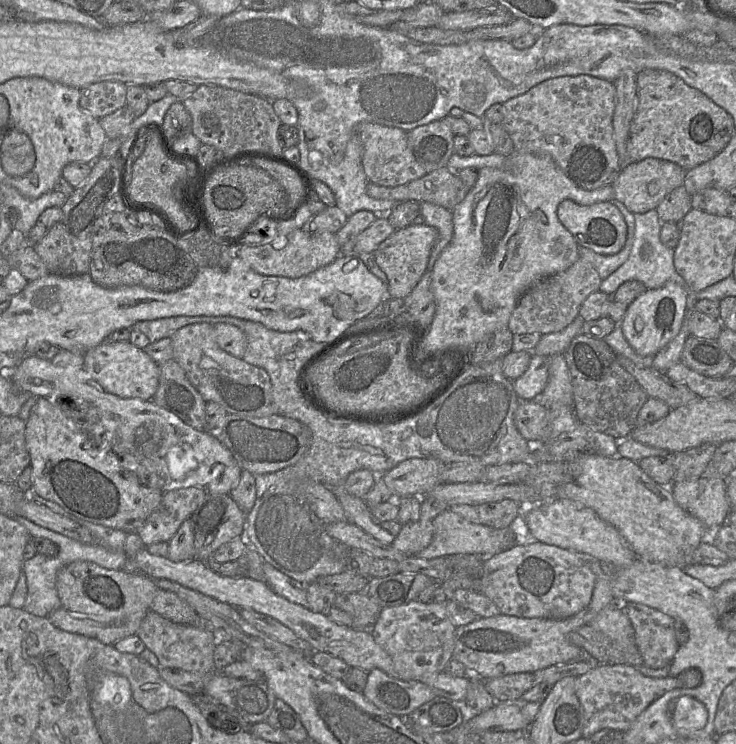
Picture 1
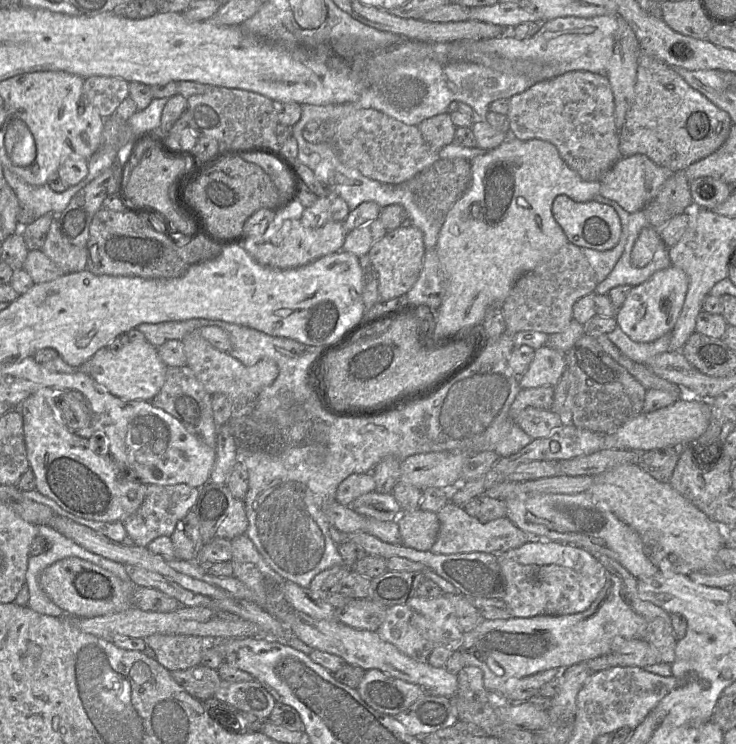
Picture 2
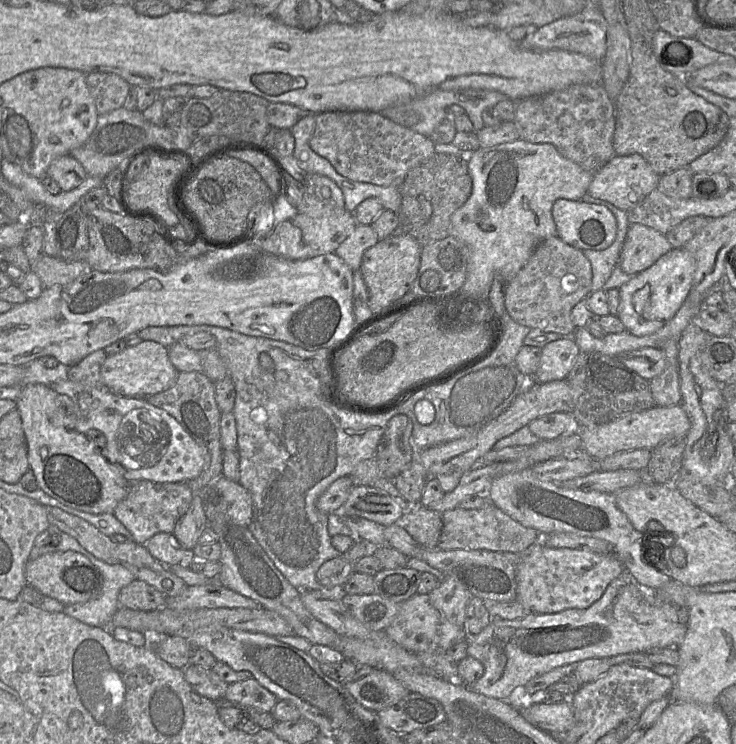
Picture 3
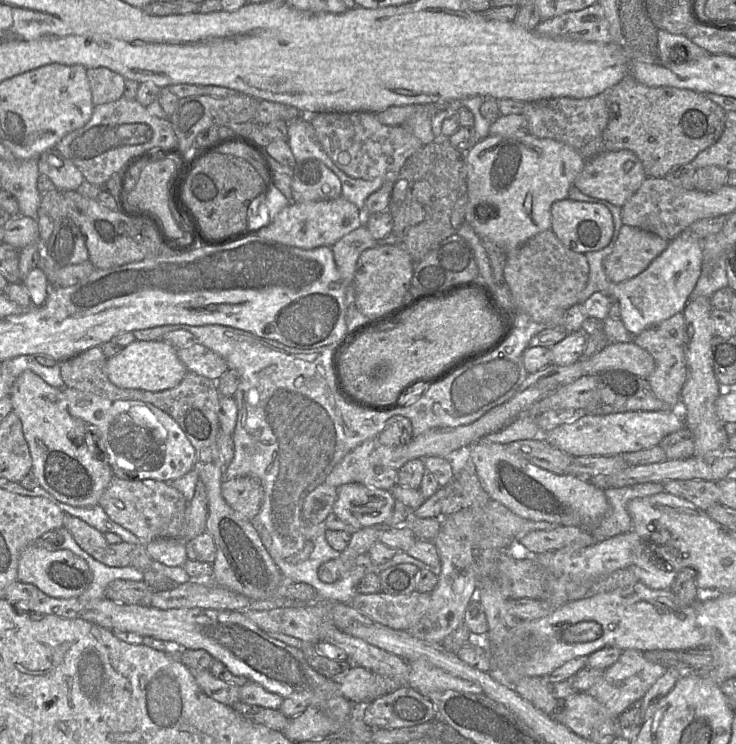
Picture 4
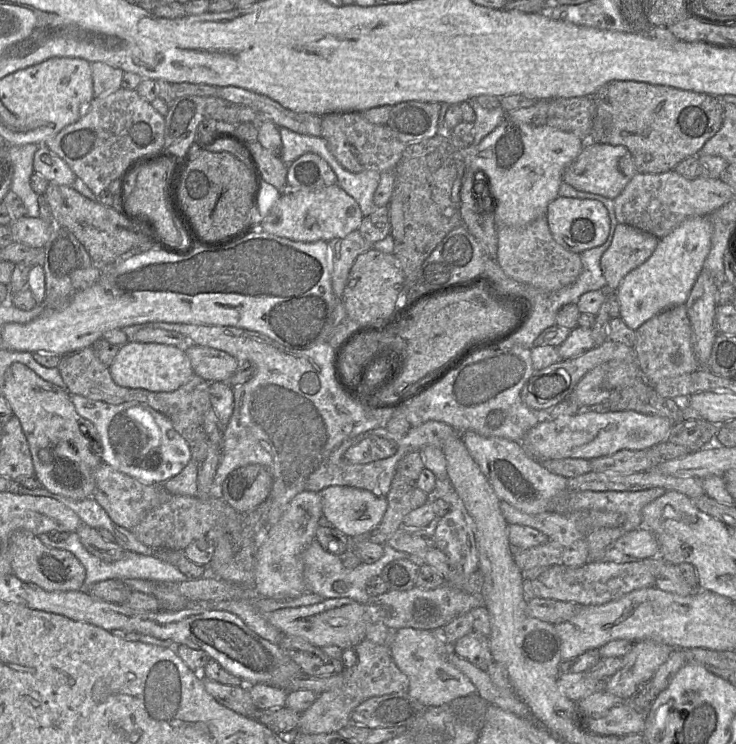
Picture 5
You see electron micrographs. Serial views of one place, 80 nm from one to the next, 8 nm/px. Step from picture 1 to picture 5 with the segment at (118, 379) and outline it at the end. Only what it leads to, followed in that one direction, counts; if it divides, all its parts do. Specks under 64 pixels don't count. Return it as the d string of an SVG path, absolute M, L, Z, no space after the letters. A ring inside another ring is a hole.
M127 342L120 346L108 368L117 385L151 392L172 392L194 375L190 360L183 349L158 343Z

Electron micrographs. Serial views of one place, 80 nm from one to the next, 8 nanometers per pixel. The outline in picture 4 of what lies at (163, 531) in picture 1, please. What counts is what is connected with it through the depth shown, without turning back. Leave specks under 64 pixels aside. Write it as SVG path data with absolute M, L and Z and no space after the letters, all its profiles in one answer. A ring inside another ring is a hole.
M114 476L99 499L99 506L109 518L131 531L146 545L160 537L160 528L168 524L175 513L185 513L187 501L169 483L154 480L125 480Z

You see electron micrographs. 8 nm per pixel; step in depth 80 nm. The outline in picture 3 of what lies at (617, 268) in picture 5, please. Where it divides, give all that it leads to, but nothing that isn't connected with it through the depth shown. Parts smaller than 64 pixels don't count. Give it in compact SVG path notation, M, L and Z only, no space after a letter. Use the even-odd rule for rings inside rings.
M632 223L628 226L618 265L625 273L634 276L653 265L671 248L664 234L651 227Z

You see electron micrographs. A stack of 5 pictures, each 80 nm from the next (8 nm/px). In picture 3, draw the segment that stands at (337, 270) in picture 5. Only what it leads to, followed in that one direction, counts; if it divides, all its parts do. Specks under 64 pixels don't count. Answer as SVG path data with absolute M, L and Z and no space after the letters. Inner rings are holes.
M357 225L336 249L335 254L354 272L360 269L364 252L378 242L379 238L371 225Z

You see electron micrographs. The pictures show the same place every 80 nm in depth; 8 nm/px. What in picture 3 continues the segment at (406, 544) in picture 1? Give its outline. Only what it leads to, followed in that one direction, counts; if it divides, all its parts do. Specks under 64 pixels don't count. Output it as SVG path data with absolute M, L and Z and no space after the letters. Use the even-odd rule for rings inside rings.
M422 505L409 506L396 522L424 549L438 549L441 514Z

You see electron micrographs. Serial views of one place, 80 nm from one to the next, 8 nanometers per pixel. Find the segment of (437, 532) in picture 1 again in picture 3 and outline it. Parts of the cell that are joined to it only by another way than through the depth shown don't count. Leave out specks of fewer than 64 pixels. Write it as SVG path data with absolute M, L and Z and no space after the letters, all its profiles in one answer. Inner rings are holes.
M494 504L474 510L456 507L441 513L441 519L443 526L437 543L440 550L490 550L520 554L538 541L537 530L521 525Z

